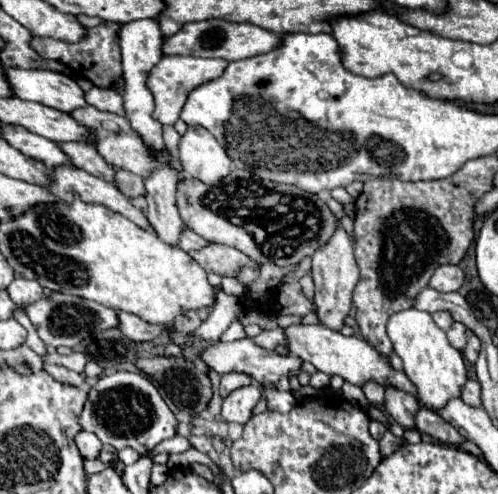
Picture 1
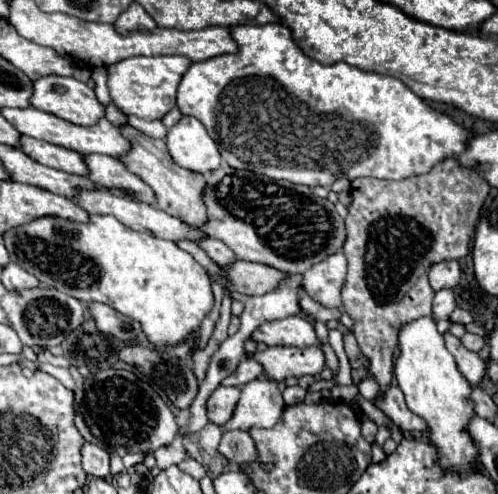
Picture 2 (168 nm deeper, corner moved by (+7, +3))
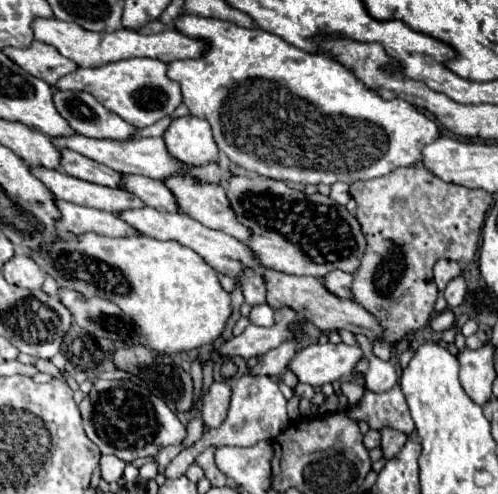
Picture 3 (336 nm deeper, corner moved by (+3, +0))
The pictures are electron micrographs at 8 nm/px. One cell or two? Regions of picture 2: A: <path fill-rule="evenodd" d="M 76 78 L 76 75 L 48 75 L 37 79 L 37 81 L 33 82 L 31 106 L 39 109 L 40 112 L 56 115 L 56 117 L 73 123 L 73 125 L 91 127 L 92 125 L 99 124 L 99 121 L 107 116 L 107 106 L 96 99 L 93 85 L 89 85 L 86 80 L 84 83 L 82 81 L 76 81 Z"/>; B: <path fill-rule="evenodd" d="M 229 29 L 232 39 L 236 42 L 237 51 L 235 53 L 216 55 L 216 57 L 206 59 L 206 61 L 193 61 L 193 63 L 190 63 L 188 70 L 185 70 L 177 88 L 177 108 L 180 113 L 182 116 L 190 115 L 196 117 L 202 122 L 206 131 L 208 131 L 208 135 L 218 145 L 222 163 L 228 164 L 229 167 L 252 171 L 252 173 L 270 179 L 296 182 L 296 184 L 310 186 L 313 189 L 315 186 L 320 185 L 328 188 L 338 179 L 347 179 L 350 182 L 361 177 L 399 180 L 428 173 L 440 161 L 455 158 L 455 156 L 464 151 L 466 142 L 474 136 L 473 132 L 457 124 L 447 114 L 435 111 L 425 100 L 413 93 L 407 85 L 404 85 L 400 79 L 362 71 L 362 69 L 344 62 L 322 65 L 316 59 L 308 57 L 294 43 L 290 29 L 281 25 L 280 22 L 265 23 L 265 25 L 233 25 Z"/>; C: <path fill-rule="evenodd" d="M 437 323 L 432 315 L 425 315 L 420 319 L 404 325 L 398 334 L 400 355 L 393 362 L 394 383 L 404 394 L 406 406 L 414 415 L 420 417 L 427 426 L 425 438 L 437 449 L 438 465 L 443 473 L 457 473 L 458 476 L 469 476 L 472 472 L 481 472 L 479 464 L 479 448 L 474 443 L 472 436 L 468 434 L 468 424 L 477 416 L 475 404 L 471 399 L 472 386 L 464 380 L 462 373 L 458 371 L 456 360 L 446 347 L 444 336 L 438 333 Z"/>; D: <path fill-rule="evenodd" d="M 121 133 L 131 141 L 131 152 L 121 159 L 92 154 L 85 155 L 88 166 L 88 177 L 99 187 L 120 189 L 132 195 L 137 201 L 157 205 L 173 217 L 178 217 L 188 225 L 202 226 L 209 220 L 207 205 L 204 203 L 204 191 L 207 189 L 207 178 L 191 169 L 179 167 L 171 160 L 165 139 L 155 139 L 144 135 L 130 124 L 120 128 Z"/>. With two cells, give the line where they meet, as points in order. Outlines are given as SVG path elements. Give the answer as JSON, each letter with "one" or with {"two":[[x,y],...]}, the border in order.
{"A":"one","B":"one","C":"one","D":{"two":[[121,159],[121,162],[130,171],[137,174],[153,190],[156,204]]}}

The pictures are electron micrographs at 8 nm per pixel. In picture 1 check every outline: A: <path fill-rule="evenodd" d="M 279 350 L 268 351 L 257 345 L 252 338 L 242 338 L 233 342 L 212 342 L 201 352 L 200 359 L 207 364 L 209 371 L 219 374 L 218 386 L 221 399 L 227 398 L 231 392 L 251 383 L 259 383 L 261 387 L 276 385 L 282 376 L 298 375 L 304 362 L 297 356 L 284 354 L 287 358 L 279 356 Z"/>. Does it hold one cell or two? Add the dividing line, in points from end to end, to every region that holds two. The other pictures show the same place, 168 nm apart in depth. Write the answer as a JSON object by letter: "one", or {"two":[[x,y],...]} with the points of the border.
{"A":{"two":[[219,376],[229,371],[236,371],[245,373],[253,381]]}}

